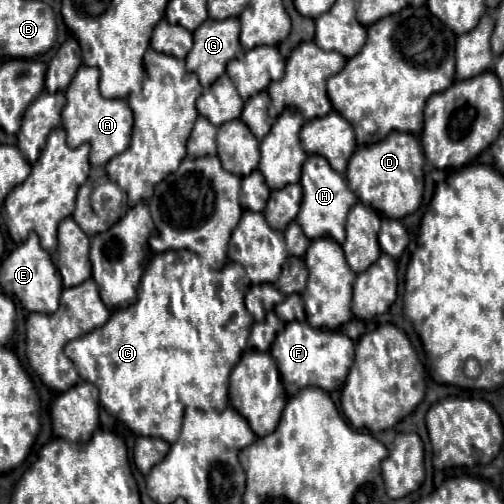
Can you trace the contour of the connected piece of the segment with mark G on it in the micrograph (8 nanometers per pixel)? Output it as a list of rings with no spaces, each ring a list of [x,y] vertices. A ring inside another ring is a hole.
[[[205,20],[193,32],[193,48],[189,50],[185,64],[199,76],[203,88],[209,88],[223,72],[229,60],[237,58],[243,48],[239,44],[239,20]]]

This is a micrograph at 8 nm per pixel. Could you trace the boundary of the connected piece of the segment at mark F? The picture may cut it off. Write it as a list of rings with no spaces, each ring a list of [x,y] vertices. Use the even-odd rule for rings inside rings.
[[[289,322],[285,324],[285,330],[273,342],[271,356],[275,358],[279,366],[281,382],[287,394],[293,396],[299,388],[305,388],[305,386],[317,386],[321,390],[331,392],[333,388],[345,382],[347,372],[353,364],[355,344],[343,332],[313,328],[307,322]]]

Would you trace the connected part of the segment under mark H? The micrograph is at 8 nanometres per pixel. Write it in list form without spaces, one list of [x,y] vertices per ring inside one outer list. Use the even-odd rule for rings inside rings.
[[[311,154],[305,164],[303,164],[303,174],[301,174],[301,186],[303,186],[303,202],[301,210],[297,214],[297,222],[301,224],[303,232],[315,240],[315,238],[331,238],[335,242],[345,240],[345,216],[349,208],[357,202],[357,196],[349,192],[349,186],[345,184],[345,178],[329,166],[329,162],[323,156]]]

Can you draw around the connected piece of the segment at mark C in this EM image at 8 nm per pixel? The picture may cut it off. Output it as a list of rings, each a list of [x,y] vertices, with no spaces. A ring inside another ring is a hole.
[[[167,250],[167,252],[155,254],[151,258],[151,262],[147,264],[143,276],[141,276],[141,284],[139,284],[139,290],[137,290],[137,300],[133,304],[129,304],[127,308],[115,310],[105,326],[95,328],[91,332],[87,332],[87,334],[71,340],[65,346],[65,354],[77,366],[79,376],[85,382],[91,382],[91,384],[97,386],[97,390],[99,390],[99,402],[101,402],[101,406],[111,416],[115,416],[117,420],[125,422],[139,436],[161,436],[163,440],[167,440],[169,444],[173,444],[173,440],[177,440],[177,436],[179,436],[183,410],[187,406],[201,408],[203,412],[213,412],[213,410],[221,410],[221,408],[229,406],[229,376],[231,376],[231,370],[235,368],[235,364],[241,358],[241,352],[243,352],[243,348],[247,344],[249,324],[253,324],[253,318],[249,316],[249,312],[245,308],[245,302],[243,302],[245,292],[247,292],[245,270],[237,262],[229,262],[221,270],[203,270],[203,266],[199,264],[199,256],[195,252],[189,252],[189,250]]]

